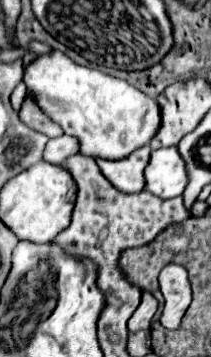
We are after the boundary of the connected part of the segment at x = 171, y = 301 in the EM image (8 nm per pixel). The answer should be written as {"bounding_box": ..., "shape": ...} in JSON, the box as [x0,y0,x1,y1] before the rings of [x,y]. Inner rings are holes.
{"bounding_box":[158,264,192,330],"shape":[[[168,264],[160,272],[158,282],[164,297],[164,310],[162,310],[160,322],[164,328],[174,330],[180,326],[190,300],[192,300],[188,272],[182,266]]]}

